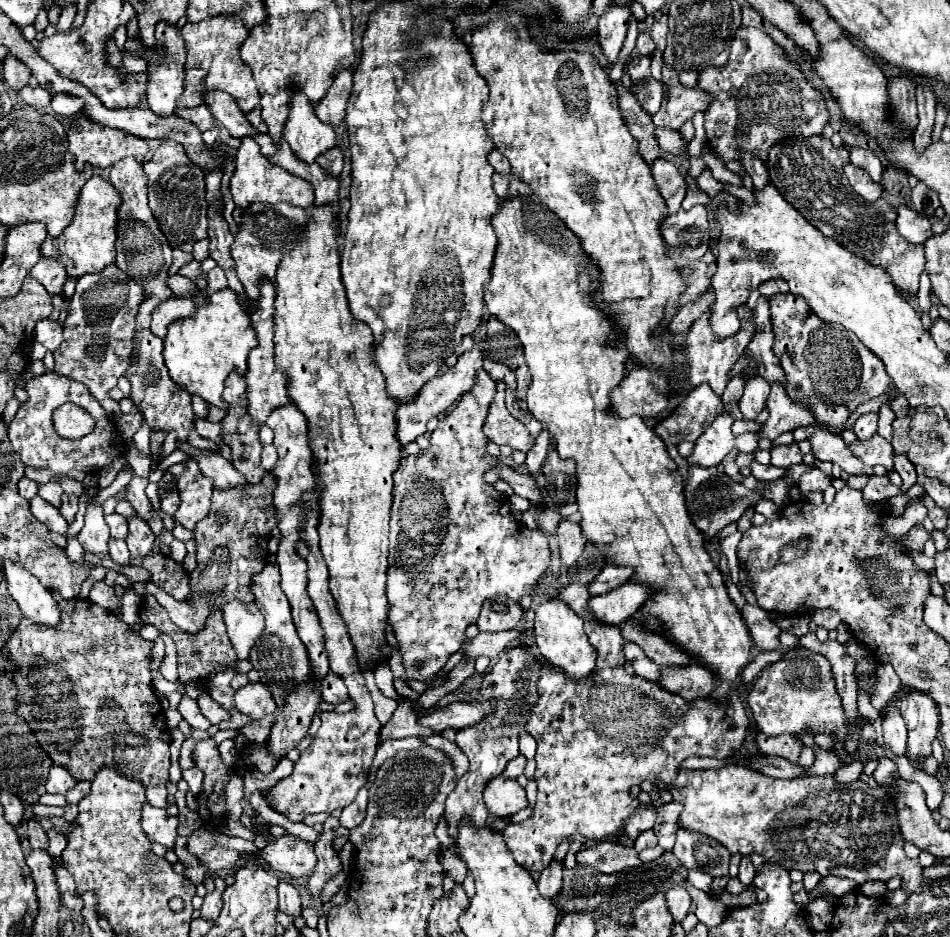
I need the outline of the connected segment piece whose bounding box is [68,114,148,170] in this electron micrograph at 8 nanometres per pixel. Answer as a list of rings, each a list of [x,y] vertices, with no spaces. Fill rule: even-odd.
[[[78,116],[68,130],[68,142],[70,142],[70,152],[76,156],[76,168],[82,170],[84,164],[90,166],[98,166],[98,168],[110,168],[114,162],[132,156],[132,158],[144,158],[148,152],[148,146],[142,138],[136,138],[132,134],[126,132],[116,132],[112,128],[104,128],[92,120],[88,120],[86,116]]]

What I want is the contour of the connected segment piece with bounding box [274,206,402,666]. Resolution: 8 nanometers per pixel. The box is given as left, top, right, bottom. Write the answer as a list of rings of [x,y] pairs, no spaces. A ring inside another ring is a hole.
[[[312,208],[308,232],[276,272],[276,314],[274,314],[274,362],[286,376],[292,404],[308,418],[308,444],[314,456],[314,476],[322,484],[320,506],[320,550],[330,572],[330,592],[348,626],[356,646],[358,664],[380,662],[380,646],[386,642],[386,572],[388,572],[388,522],[392,508],[392,474],[402,458],[402,444],[396,438],[398,404],[388,396],[384,376],[374,362],[374,336],[368,324],[358,322],[348,306],[340,276],[336,242],[336,216],[332,208]]]

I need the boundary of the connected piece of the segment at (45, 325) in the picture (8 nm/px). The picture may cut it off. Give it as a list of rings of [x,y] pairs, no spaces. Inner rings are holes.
[[[40,320],[36,324],[36,340],[54,352],[62,344],[62,326],[52,320]]]

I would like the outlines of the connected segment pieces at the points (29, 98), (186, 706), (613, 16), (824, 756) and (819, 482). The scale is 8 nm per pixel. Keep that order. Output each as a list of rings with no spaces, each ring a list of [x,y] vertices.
[[[24,86],[20,90],[20,96],[34,110],[50,106],[50,100],[52,100],[52,96],[48,92],[44,92],[44,88],[40,88],[40,86],[34,86],[34,88],[32,86]]]
[[[183,695],[177,710],[194,729],[208,730],[211,726],[210,721],[202,715],[198,708],[197,701]]]
[[[612,4],[598,20],[598,40],[610,62],[616,62],[618,58],[618,52],[622,48],[628,30],[628,18],[630,18],[630,8]]]
[[[816,748],[816,762],[812,764],[814,776],[830,776],[832,772],[836,772],[836,766],[840,766],[840,760],[836,760],[832,750]]]
[[[812,468],[810,472],[806,472],[806,474],[800,478],[800,482],[798,482],[800,494],[812,492],[812,490],[824,492],[828,486],[830,486],[830,476],[826,476],[826,474],[824,474],[822,470],[818,470],[818,468]]]

